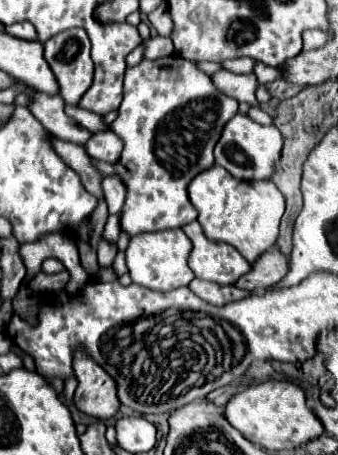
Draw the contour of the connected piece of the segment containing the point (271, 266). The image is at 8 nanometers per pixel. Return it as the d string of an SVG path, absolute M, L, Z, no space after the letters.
M272 249L260 255L252 263L252 269L246 275L242 275L242 279L238 279L234 287L246 289L250 293L262 293L266 287L278 283L286 273L288 273L288 259L278 249Z

